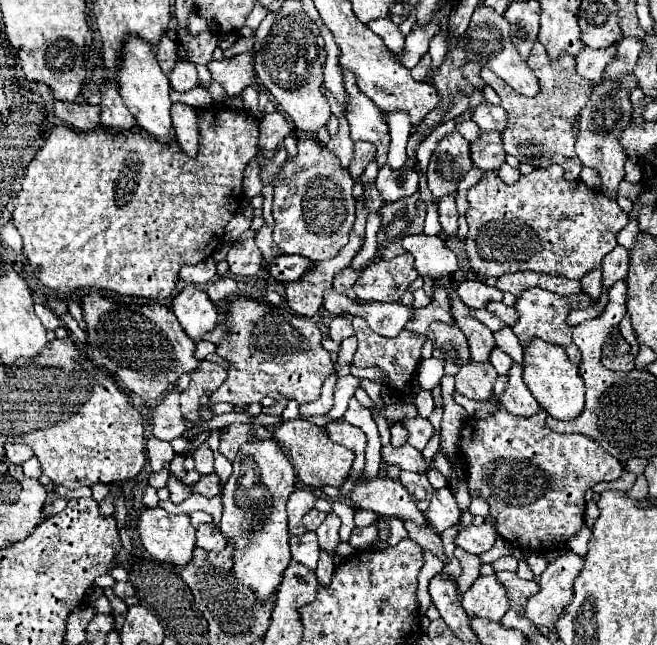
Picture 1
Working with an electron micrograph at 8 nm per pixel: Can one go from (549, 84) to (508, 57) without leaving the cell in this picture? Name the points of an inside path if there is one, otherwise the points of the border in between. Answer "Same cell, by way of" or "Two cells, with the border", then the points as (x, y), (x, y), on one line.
Two cells, with the border (533, 97), (538, 95), (538, 92), (540, 92), (540, 87), (537, 76), (534, 74), (534, 72), (532, 72), (532, 69), (529, 69), (526, 59)

